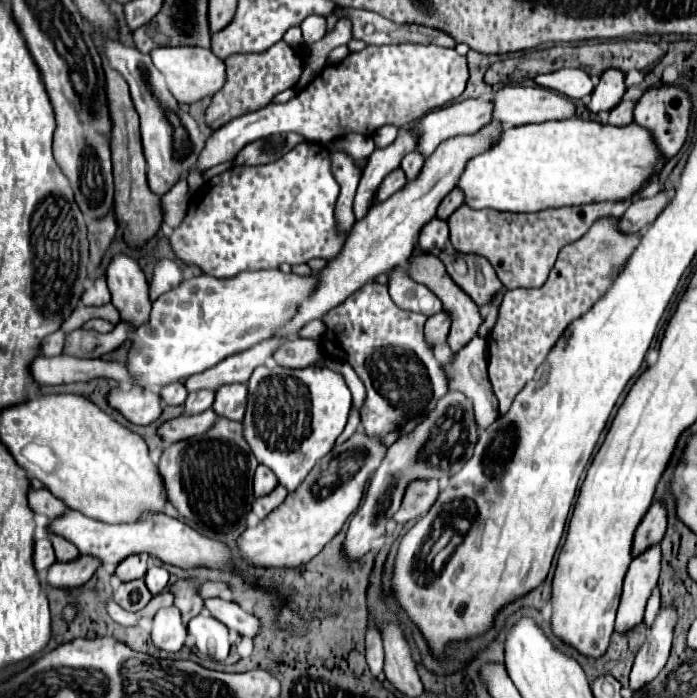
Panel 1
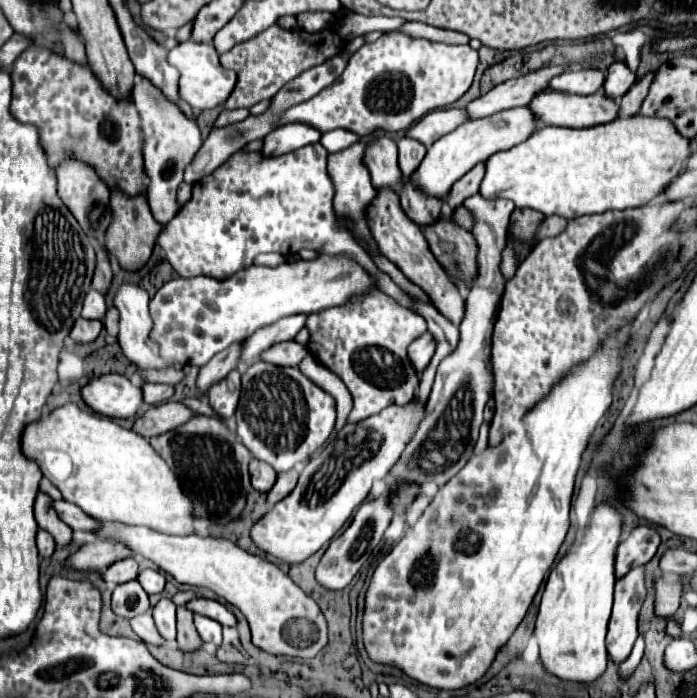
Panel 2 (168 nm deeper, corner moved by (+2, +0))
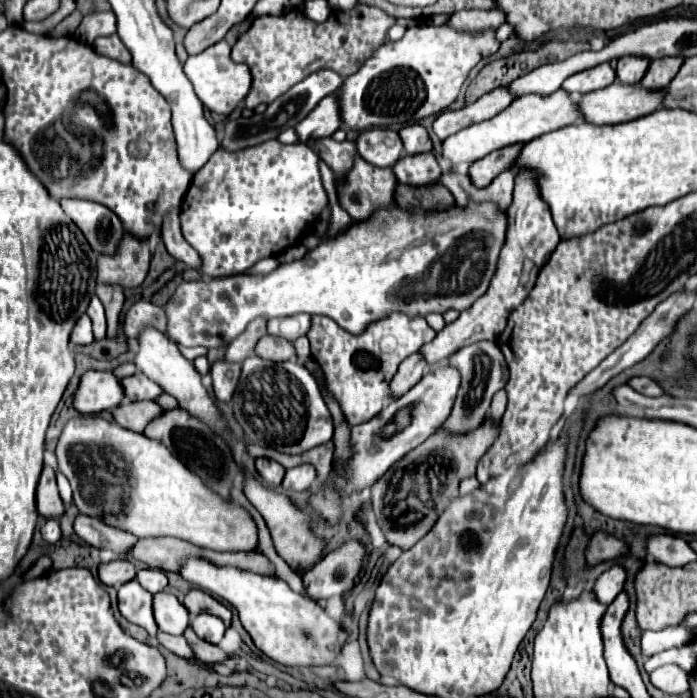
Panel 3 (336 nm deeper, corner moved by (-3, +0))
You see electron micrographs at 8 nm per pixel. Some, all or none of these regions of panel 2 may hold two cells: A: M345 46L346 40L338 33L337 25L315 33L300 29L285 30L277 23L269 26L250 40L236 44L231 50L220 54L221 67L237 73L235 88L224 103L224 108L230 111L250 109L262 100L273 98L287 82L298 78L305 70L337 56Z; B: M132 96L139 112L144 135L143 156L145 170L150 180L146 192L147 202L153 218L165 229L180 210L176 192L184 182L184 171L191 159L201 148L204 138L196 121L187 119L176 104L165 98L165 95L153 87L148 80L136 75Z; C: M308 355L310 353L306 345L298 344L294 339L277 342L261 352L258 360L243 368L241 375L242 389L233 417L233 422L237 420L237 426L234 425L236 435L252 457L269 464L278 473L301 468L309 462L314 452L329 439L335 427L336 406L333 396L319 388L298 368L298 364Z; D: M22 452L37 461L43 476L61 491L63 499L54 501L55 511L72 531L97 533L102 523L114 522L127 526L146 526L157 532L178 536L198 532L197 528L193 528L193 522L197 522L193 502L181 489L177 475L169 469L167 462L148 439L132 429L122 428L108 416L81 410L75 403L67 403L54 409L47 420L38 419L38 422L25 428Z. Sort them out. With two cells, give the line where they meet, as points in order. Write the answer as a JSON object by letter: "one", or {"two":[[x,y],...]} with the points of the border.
{"A":"one","B":"one","C":{"two":[[258,359],[260,358],[277,365],[297,367]]},"D":{"two":[[63,499],[78,505],[88,515],[102,522]]}}

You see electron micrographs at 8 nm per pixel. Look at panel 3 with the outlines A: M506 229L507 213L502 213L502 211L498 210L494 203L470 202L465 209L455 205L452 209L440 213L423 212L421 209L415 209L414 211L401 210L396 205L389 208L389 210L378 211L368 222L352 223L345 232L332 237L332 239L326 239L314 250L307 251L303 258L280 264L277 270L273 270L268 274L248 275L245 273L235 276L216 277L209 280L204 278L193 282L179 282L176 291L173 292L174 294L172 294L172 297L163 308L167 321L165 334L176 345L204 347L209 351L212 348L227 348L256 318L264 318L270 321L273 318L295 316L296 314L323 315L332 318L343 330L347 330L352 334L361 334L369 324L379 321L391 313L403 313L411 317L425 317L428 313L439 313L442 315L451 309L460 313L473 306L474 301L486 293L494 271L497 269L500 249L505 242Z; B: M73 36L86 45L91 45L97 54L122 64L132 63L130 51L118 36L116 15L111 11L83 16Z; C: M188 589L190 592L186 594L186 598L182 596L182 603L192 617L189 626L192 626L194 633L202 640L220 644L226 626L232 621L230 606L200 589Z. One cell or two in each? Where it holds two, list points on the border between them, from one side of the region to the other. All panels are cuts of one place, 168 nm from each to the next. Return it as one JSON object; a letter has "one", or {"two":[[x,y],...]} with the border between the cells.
{"A":"one","B":{"two":[[116,33],[99,36],[90,44]]},"C":{"two":[[191,616],[203,612],[211,613],[219,617],[226,625]]}}

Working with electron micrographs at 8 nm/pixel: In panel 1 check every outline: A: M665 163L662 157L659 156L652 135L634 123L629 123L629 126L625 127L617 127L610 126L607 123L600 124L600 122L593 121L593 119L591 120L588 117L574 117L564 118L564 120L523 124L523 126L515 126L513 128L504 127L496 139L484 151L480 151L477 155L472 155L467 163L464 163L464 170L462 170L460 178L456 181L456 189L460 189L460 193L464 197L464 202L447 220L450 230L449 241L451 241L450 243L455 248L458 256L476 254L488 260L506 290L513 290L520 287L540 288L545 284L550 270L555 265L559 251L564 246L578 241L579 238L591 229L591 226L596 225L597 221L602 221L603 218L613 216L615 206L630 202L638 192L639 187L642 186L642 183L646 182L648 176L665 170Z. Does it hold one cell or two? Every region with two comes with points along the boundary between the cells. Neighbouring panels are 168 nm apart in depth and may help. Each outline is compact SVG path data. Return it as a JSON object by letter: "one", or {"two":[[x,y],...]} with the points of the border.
{"A":{"two":[[630,200],[546,206],[531,212],[477,209],[463,205]]}}

